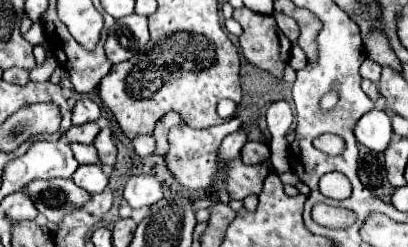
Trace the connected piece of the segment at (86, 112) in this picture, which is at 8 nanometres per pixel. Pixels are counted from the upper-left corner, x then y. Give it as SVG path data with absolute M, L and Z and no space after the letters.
M83 98L75 104L73 108L73 124L87 124L87 122L97 122L101 116L101 110L99 106L89 100L89 98Z

